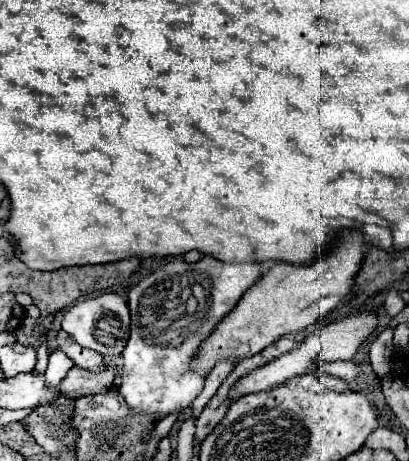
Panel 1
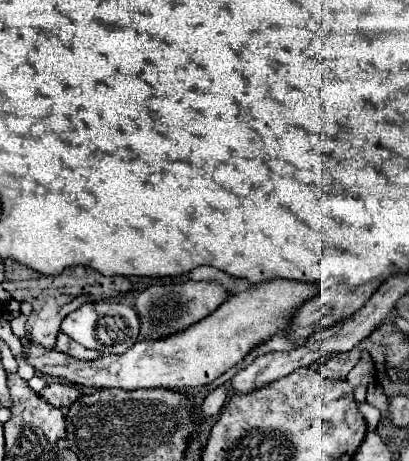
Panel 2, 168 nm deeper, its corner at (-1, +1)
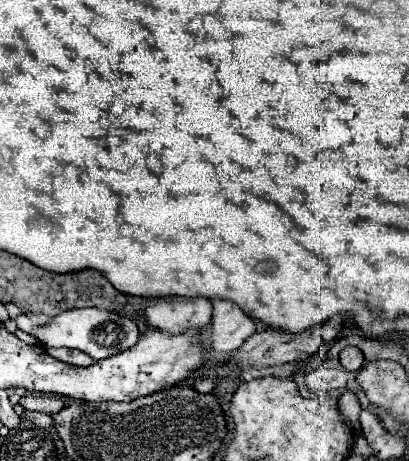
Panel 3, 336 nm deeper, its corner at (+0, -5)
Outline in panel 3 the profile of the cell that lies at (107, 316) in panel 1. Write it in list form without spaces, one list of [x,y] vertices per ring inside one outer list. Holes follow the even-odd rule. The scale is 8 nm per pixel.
[[[97,308],[69,310],[55,318],[49,318],[43,326],[33,326],[25,314],[19,314],[15,318],[15,322],[23,332],[35,336],[37,342],[45,348],[77,348],[77,350],[89,354],[93,360],[103,360],[103,358],[115,356],[115,354],[127,350],[129,346],[133,346],[139,338],[139,330],[133,320],[119,316],[115,312],[97,310]]]

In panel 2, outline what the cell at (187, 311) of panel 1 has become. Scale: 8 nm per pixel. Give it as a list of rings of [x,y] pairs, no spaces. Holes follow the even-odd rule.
[[[216,280],[206,282],[168,282],[162,286],[150,286],[136,298],[136,312],[140,318],[140,340],[162,340],[168,336],[174,336],[196,322],[210,316],[222,302],[226,302],[230,294],[226,288]]]

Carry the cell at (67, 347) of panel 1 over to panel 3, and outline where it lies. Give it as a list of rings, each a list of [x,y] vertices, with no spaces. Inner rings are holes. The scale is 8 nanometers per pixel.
[[[49,348],[47,350],[49,356],[53,356],[55,360],[61,360],[65,364],[75,364],[75,366],[91,366],[93,360],[83,354],[81,350],[69,350],[69,348]]]

